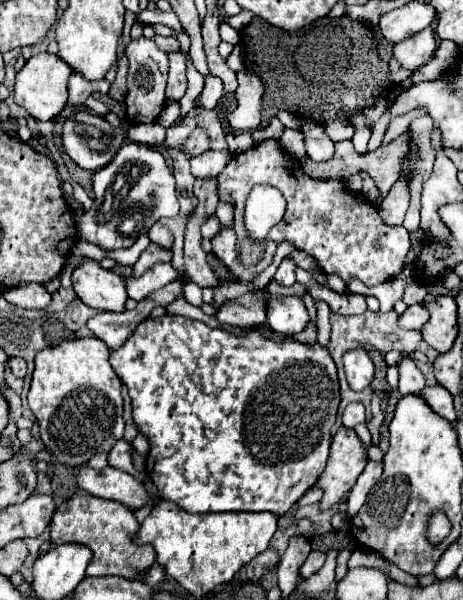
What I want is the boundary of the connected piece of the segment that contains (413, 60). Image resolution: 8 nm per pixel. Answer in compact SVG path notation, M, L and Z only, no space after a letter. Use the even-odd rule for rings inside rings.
M426 27L424 31L400 41L394 47L394 57L400 61L400 65L408 71L420 69L428 59L432 59L436 51L436 33L432 27Z

